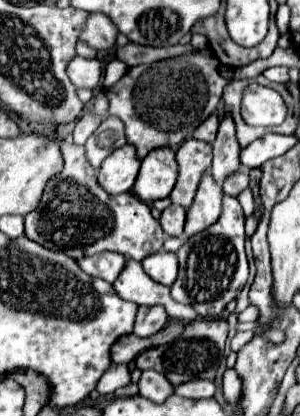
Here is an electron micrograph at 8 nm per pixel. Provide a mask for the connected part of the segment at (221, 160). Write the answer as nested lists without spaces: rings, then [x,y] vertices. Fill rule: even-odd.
[[[225,116],[219,124],[219,132],[213,142],[211,174],[217,184],[223,184],[227,176],[239,170],[239,154],[241,154],[241,148],[235,138],[235,124],[229,116]]]

